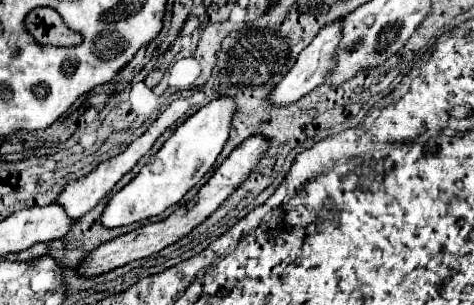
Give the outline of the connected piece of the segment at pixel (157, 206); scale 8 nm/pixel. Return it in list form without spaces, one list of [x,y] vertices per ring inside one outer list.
[[[215,99],[187,117],[165,145],[151,157],[151,161],[133,177],[121,191],[117,191],[101,213],[103,227],[123,227],[161,215],[167,207],[179,203],[183,195],[195,187],[201,177],[213,167],[225,141],[229,139],[229,121],[233,117],[233,99]]]

